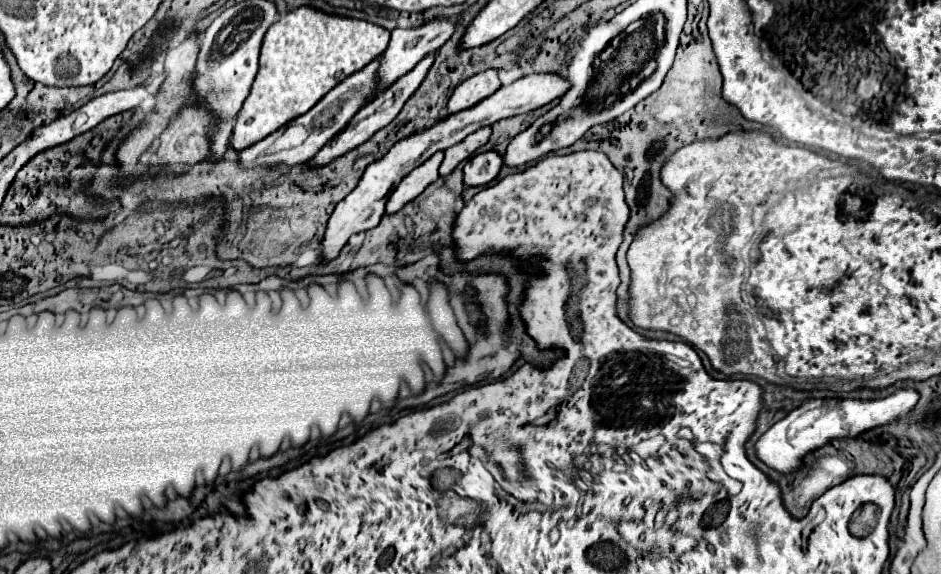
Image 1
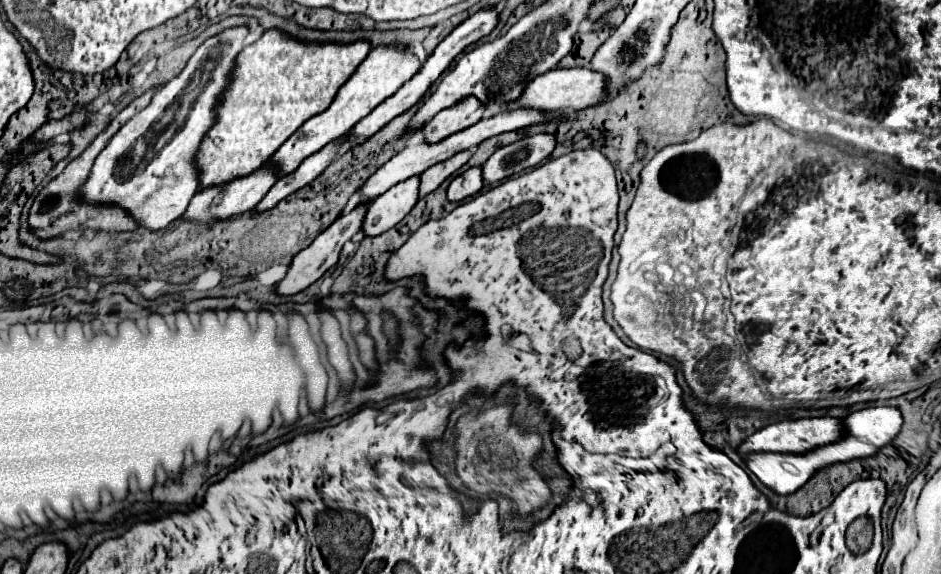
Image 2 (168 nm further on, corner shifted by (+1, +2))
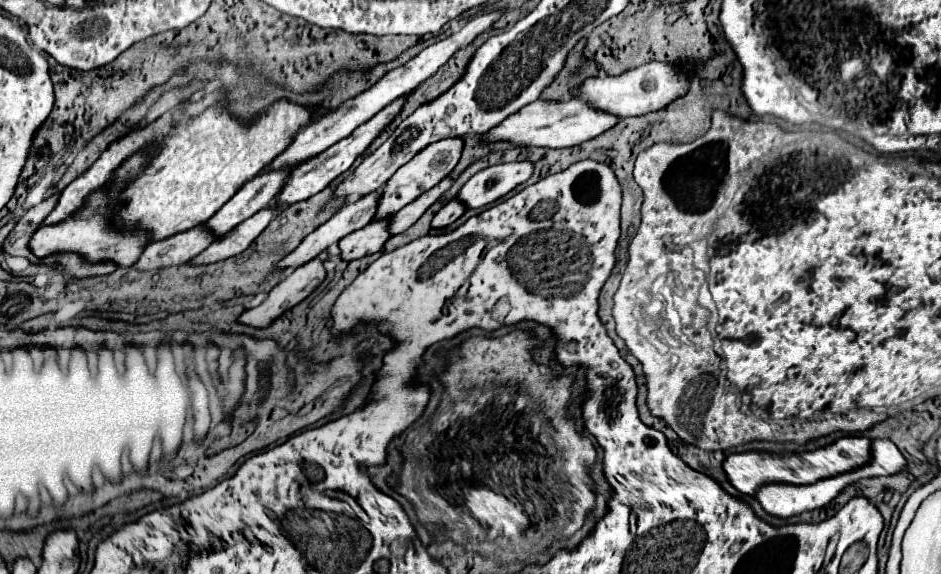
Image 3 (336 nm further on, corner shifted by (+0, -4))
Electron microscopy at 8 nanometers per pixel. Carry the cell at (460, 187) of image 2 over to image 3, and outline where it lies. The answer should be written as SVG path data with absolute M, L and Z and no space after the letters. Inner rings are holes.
M454 198L452 202L448 202L434 218L432 218L432 228L436 228L436 230L442 230L442 228L446 228L446 226L450 226L452 222L456 222L462 214L464 214L464 206Z

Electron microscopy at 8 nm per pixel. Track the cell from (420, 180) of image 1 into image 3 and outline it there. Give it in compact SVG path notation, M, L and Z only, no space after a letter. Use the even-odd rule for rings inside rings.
M388 220L370 222L364 228L360 228L360 230L352 232L352 234L344 236L338 242L340 258L344 262L352 262L352 260L358 260L362 256L376 254L378 250L382 250L384 242L390 238L388 232L386 232L386 224L388 224Z

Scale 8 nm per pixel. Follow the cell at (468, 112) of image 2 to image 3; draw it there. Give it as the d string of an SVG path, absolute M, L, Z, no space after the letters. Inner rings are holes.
M448 138L448 140L440 140L434 142L430 146L426 146L422 152L416 154L416 158L412 158L408 164L404 164L394 176L392 180L388 180L388 184L382 188L382 194L378 196L378 206L376 206L376 214L372 220L384 220L390 218L392 214L396 214L398 210L402 210L406 204L410 204L412 200L416 200L420 194L424 194L426 190L434 188L442 178L446 178L454 166L460 160L460 152L462 152L462 138Z

